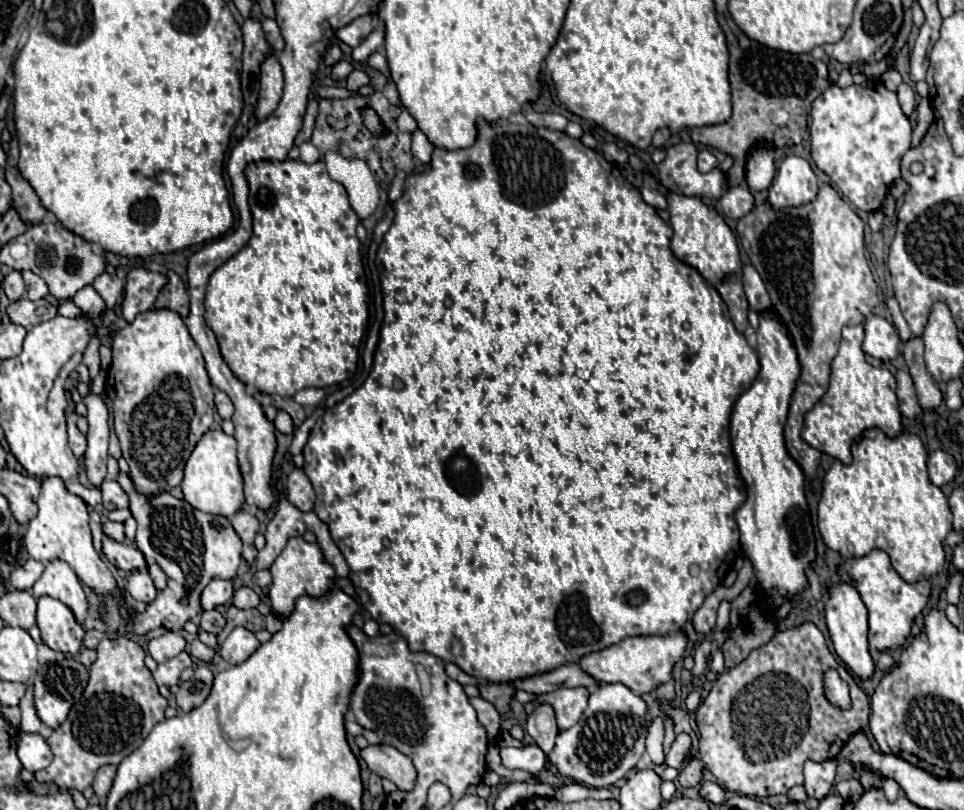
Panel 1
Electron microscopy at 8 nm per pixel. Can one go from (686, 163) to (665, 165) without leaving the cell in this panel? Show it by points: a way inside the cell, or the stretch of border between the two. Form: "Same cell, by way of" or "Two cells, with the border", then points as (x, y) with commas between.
Same cell, by way of (690, 157), (675, 158)

